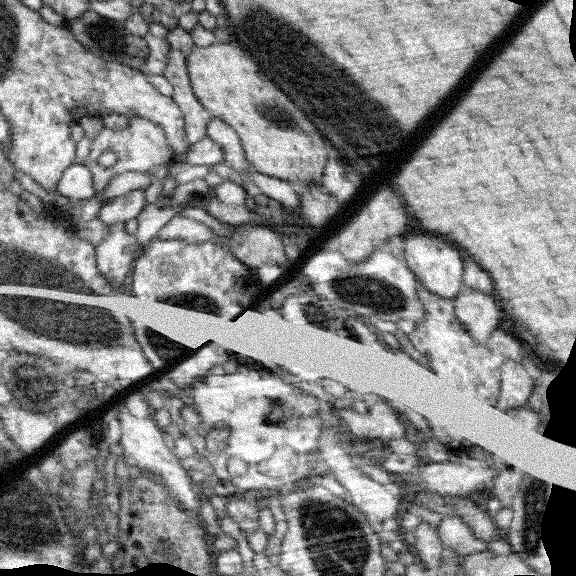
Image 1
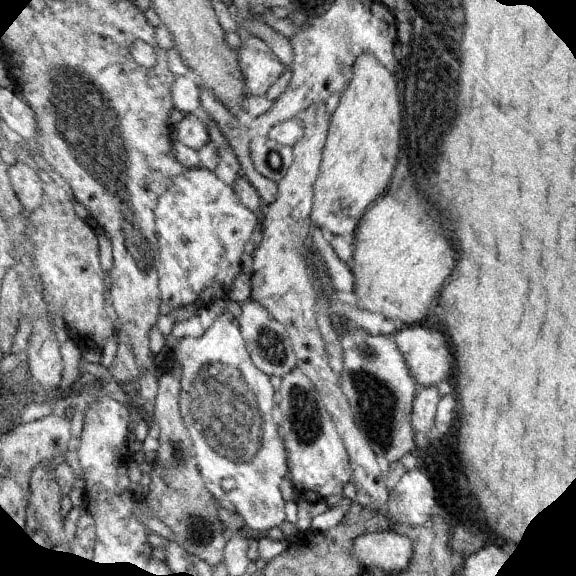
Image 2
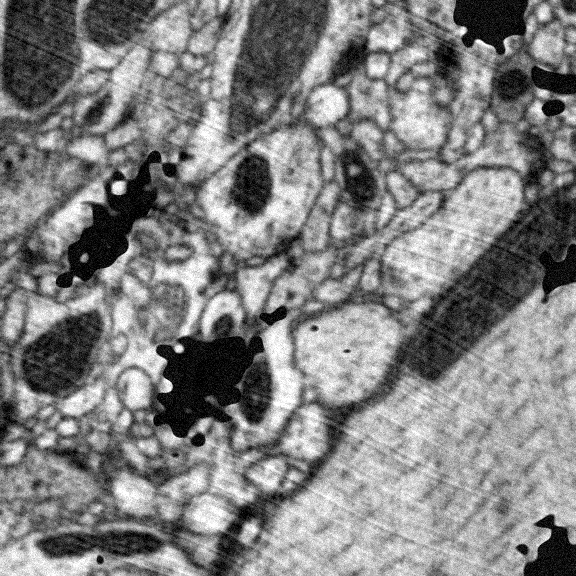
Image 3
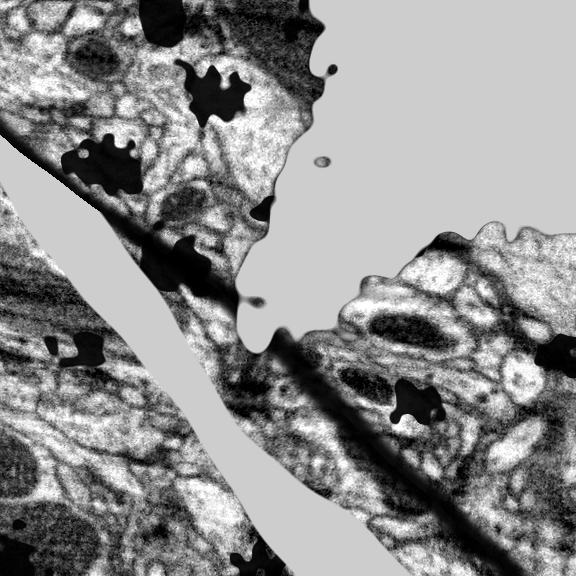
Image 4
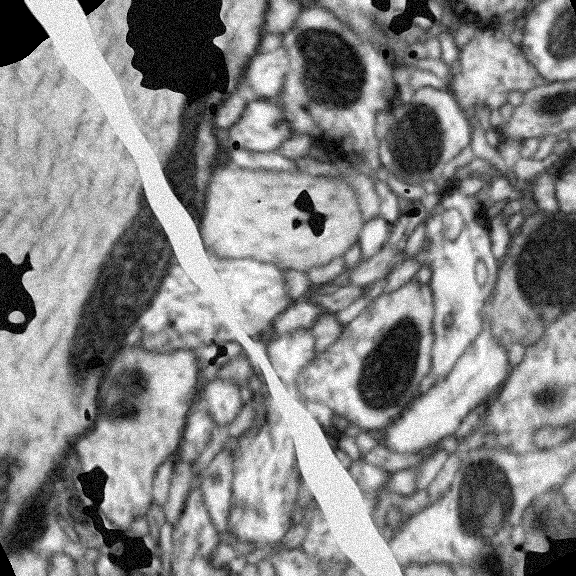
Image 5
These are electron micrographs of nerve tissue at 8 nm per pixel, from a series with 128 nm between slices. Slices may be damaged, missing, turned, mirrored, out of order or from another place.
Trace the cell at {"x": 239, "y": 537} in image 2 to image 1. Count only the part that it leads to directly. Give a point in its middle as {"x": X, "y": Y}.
{"x": 379, "y": 504}

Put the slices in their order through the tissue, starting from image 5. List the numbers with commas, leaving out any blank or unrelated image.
5, 1, 3, 4, 2

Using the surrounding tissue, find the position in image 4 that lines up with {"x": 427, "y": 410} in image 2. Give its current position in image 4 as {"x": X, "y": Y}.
{"x": 473, "y": 297}

